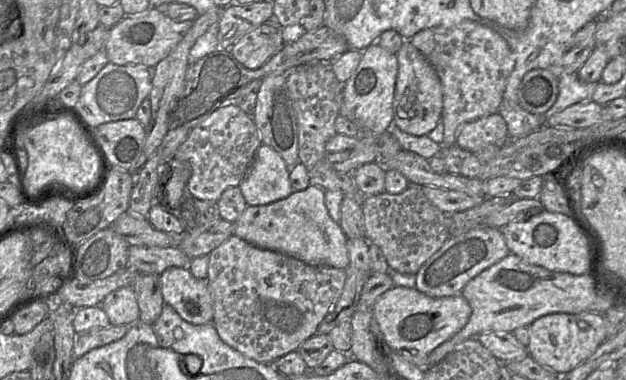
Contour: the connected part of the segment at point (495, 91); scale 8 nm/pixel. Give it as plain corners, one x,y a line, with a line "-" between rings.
470,20
452,27
421,30
410,41
431,63
441,81
441,121
444,124
442,146
456,145
457,132
464,124
498,113
507,79
515,66
515,56
500,34

